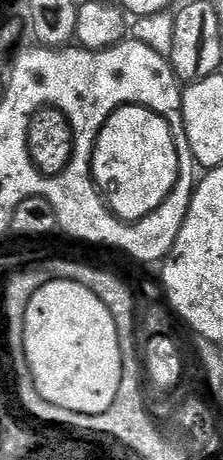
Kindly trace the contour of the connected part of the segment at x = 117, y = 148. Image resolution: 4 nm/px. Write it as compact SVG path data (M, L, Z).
M126 104L106 120L97 134L91 160L92 178L113 215L132 223L165 201L180 176L180 152L169 123L148 107Z

